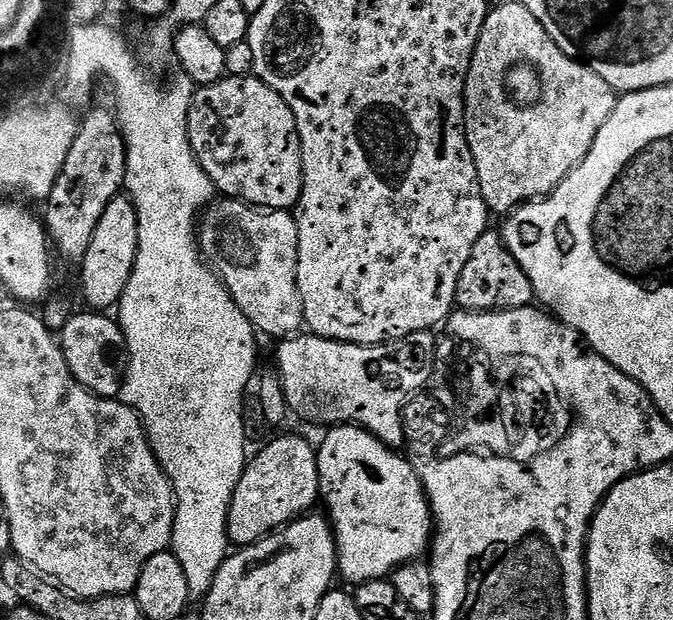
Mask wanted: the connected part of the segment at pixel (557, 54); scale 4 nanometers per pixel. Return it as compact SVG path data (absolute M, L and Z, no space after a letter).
M523 2L516 4L500 4L489 11L486 22L482 26L482 34L476 43L476 49L470 62L470 70L464 78L464 133L470 146L470 154L474 158L474 166L478 174L478 182L482 190L482 198L486 202L489 213L504 212L511 213L520 207L521 204L531 204L533 200L538 200L550 195L553 190L563 182L565 178L576 169L586 158L590 146L594 146L594 138L598 138L598 130L610 118L610 114L616 109L618 93L615 88L611 88L601 76L587 64L570 58L556 45L554 38L546 34L542 22L526 10Z

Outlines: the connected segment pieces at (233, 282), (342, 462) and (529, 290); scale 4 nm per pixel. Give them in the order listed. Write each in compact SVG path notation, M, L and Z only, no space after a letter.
M220 198L204 209L198 220L198 247L203 259L207 261L213 272L220 277L221 282L230 290L234 302L238 302L238 310L246 314L246 318L256 327L257 333L275 338L291 338L305 327L304 311L302 310L302 294L298 294L298 226L296 217L288 210L269 210L267 208L253 208L251 204L245 204L242 200Z
M338 424L327 429L324 441L318 444L316 461L318 462L318 474L320 475L320 495L322 504L325 504L326 515L331 523L332 531L336 533L336 567L341 577L352 583L352 586L365 584L367 580L383 580L391 577L392 571L400 567L401 564L416 562L420 556L429 551L434 535L434 525L432 522L432 508L428 505L428 495L424 493L424 487L420 481L420 474L417 465L411 464L408 460L400 457L401 453L395 448L388 448L374 434L370 434L365 428L360 428L357 424Z
M495 230L484 232L482 238L474 242L470 262L466 262L458 278L457 305L466 312L491 312L502 308L527 308L535 300L536 291L530 278L504 245L503 235Z

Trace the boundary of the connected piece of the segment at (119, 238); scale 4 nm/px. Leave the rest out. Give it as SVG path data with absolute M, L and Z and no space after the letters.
M121 194L114 198L114 202L110 202L110 206L106 206L102 219L98 222L98 230L94 230L94 238L90 238L90 246L78 264L80 288L84 291L84 300L88 303L85 305L89 309L112 310L119 305L130 282L130 274L134 274L137 254L138 214L127 195Z

